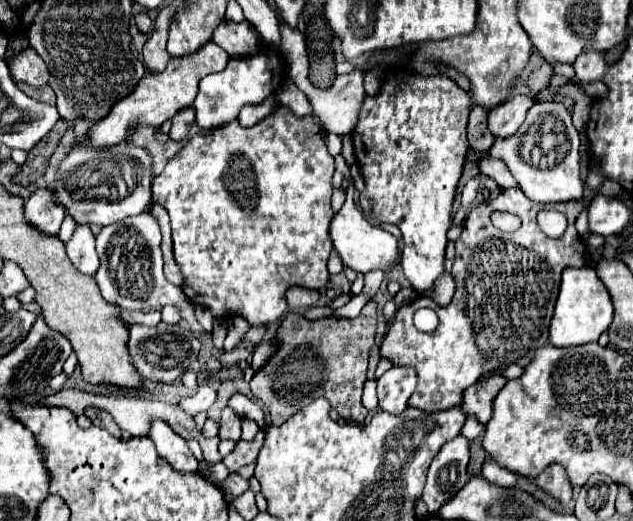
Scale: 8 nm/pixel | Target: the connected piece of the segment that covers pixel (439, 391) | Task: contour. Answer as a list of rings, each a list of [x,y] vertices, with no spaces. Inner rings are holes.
[[[520,187],[502,189],[490,205],[482,203],[472,207],[464,221],[462,235],[456,241],[456,261],[452,267],[456,293],[452,303],[448,307],[440,307],[430,297],[418,297],[410,305],[400,307],[394,323],[386,329],[386,337],[380,347],[382,357],[416,369],[418,387],[408,401],[410,407],[422,411],[460,407],[464,391],[482,375],[500,371],[524,355],[532,355],[548,341],[548,327],[560,289],[560,275],[566,267],[586,265],[586,245],[574,227],[582,209],[582,199],[546,205],[530,201]],[[542,209],[566,213],[568,229],[562,237],[550,239],[538,229],[536,213]],[[492,211],[516,213],[522,221],[520,229],[514,233],[498,231],[490,221]],[[420,307],[430,307],[438,313],[440,323],[434,333],[420,333],[412,325],[412,315]]]

